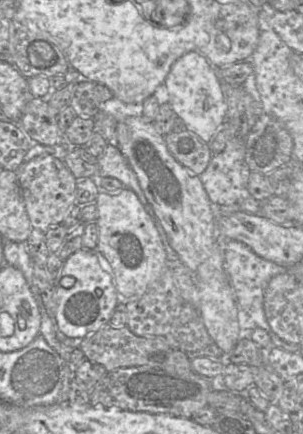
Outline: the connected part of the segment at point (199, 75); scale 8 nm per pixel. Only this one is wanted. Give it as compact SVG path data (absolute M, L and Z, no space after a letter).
M194 50L182 55L171 66L163 84L168 90L168 104L183 120L186 129L209 143L226 120L227 104L219 78L203 54Z

